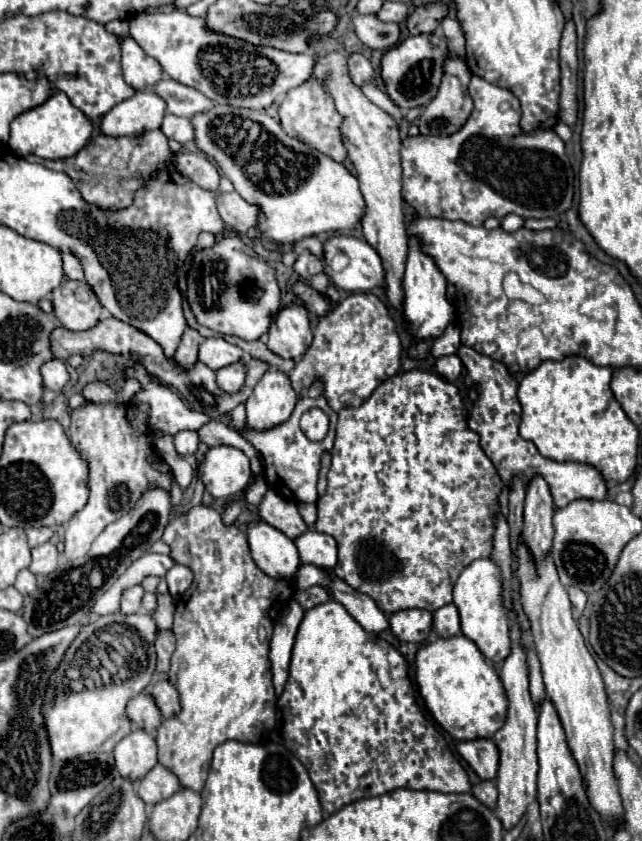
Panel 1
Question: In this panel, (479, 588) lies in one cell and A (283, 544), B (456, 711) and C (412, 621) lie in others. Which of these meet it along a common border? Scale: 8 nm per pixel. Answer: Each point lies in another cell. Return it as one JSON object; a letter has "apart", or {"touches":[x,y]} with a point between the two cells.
{"A":"apart","B":{"touches":[478,648]},"C":"apart"}

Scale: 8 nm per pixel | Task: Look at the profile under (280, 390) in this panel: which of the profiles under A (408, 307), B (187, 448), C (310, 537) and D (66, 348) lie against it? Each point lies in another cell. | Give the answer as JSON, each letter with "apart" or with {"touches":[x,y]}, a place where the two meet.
{"A":"apart","B":"apart","C":"apart","D":{"touches":[255,384]}}

